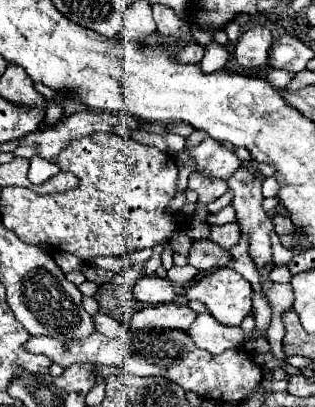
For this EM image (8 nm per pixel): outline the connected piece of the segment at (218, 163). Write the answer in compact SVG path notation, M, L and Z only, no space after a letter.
M203 139L195 149L189 149L187 153L195 157L197 171L201 171L207 177L227 179L241 165L237 155L215 139Z

